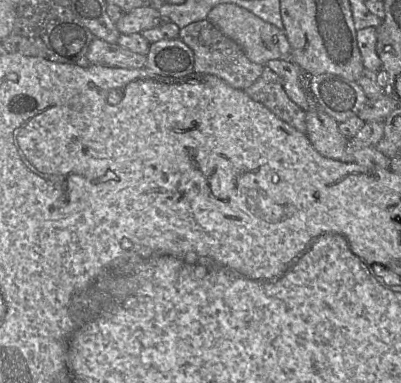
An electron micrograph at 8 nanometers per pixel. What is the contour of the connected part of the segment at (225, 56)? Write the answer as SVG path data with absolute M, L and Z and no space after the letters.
M207 19L193 22L180 29L179 39L194 53L194 73L216 76L235 89L248 88L264 70L263 65L251 62L234 41L225 36Z

